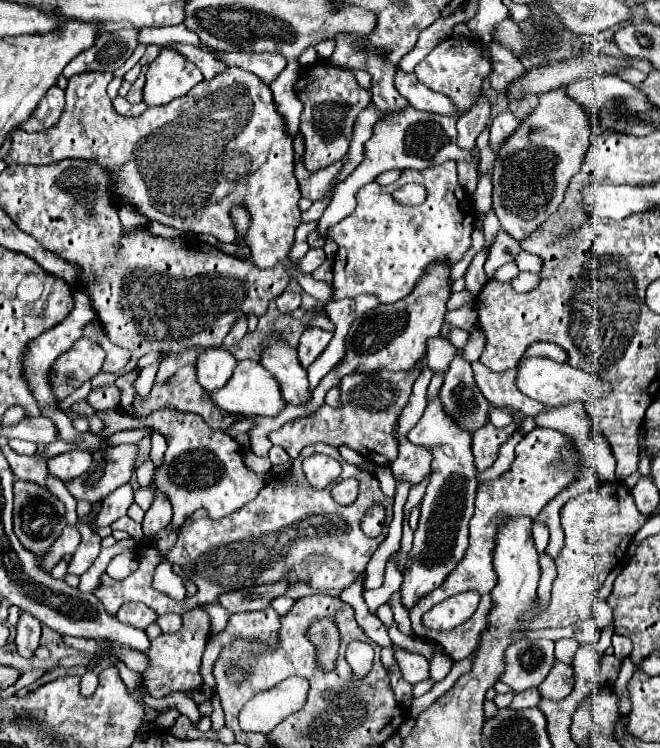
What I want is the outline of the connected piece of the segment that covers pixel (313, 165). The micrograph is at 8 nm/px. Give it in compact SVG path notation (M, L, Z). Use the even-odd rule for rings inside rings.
M316 63L302 67L300 79L296 83L296 95L304 103L304 111L300 115L300 131L306 139L306 169L318 171L330 163L340 161L348 153L358 113L370 105L370 91L362 89L350 71Z

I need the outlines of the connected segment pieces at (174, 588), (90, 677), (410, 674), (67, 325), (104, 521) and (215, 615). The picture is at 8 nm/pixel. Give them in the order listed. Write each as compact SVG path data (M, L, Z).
M160 563L160 565L156 567L154 585L156 585L160 591L164 591L166 595L170 595L172 599L176 599L176 601L182 601L184 595L186 595L186 589L184 589L182 579L172 571L172 565L168 565L168 563Z
M86 671L86 675L82 675L82 679L80 679L82 697L90 697L94 693L96 685L98 685L98 675L94 671Z
M396 651L396 661L402 669L402 675L408 683L416 685L418 681L426 679L428 673L428 659L424 659L418 653L408 653L408 651Z
M76 291L76 293L74 293L74 299L76 299L74 311L72 311L60 325L52 327L50 331L46 331L46 333L42 333L38 339L34 339L34 341L28 345L28 351L24 353L24 361L22 361L22 363L24 363L24 371L26 371L26 375L28 375L28 383L30 383L30 387L32 387L32 393L38 397L40 407L44 407L44 417L56 421L56 427L60 427L60 439L72 439L74 443L80 443L80 449L88 449L88 451L92 453L92 449L100 445L102 437L98 437L98 435L94 435L94 433L78 433L78 431L74 431L72 419L68 419L66 413L58 411L58 403L56 403L56 399L52 399L52 389L50 389L50 383L48 383L48 375L50 375L52 363L54 363L64 351L68 351L78 337L82 337L84 327L86 327L86 325L94 319L94 315L96 315L90 297L88 297L84 291Z
M130 483L118 487L116 491L112 491L106 499L104 499L104 507L102 513L96 519L98 527L106 527L112 525L112 521L120 519L122 515L126 515L128 507L134 503L134 489Z
M204 605L204 609L208 609L210 619L212 619L212 633L222 631L230 619L230 613L224 611L220 605Z

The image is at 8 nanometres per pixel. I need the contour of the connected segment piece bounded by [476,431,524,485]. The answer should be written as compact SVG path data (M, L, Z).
M514 433L510 439L508 439L508 443L504 443L504 447L500 447L500 455L498 455L498 459L496 459L496 463L488 469L488 471L484 471L484 473L480 473L476 479L478 479L478 485L480 483L488 483L488 481L494 481L494 479L498 479L500 475L504 475L508 469L510 469L510 465L512 465L512 461L514 461L514 449L516 449L516 445L522 441L522 433Z

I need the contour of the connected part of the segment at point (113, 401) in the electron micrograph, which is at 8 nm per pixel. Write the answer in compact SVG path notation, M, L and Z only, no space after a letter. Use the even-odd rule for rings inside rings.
M105 385L102 388L91 391L86 398L89 405L94 409L118 409L120 403L120 391L113 385Z

